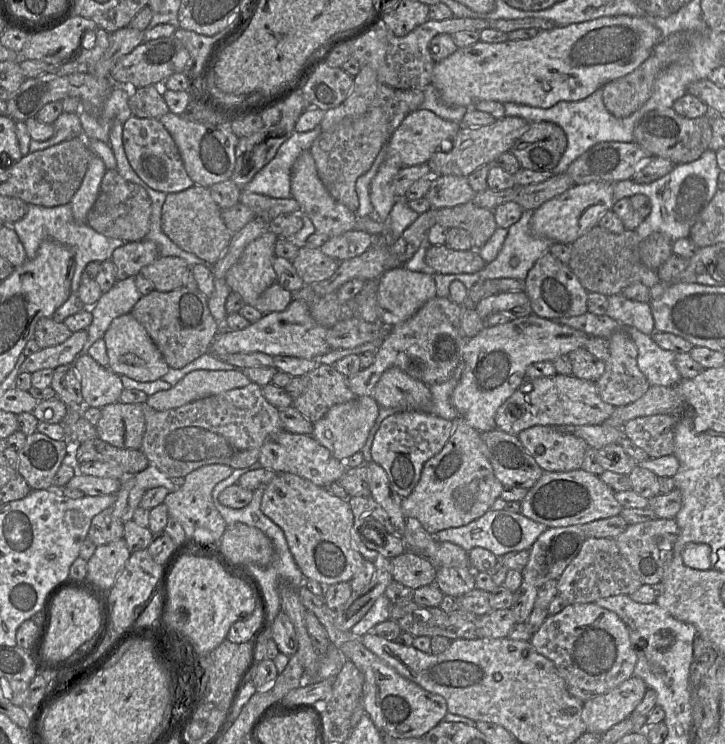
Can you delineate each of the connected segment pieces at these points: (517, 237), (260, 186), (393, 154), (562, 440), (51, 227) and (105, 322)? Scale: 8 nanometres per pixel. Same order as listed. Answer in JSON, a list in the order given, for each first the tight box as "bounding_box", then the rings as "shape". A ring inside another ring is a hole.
[{"bounding_box":[482,210,553,281],"shape":[[[524,210],[508,234],[497,258],[482,270],[482,279],[513,278],[525,281],[536,261],[549,251],[553,241],[531,234],[530,221],[534,211]]]},{"bounding_box":[241,125,322,198],"shape":[[[319,125],[307,132],[293,131],[291,136],[279,147],[275,157],[267,163],[241,191],[263,194],[272,198],[291,198],[291,169],[298,156],[309,150],[315,139],[322,133]]]},{"bounding_box":[385,108,461,168],"shape":[[[419,108],[412,111],[392,134],[385,162],[400,168],[427,163],[438,150],[446,147],[461,127],[461,124],[444,120],[430,110]]]},{"bounding_box":[518,425,588,472],"shape":[[[536,425],[518,434],[518,438],[526,451],[534,457],[537,464],[543,471],[568,472],[582,468],[584,455],[588,449],[588,444],[582,438],[575,435],[558,431],[556,427]],[[538,446],[544,446],[545,452],[541,455],[536,453]]]},{"bounding_box":[12,203,125,293],"shape":[[[70,203],[55,207],[28,204],[26,215],[12,224],[12,227],[24,246],[27,260],[31,260],[36,256],[39,246],[46,239],[53,239],[68,246],[73,251],[75,271],[71,281],[72,293],[77,292],[83,270],[88,263],[92,261],[104,262],[110,260],[113,251],[125,243],[123,240],[110,238],[96,232],[87,223],[78,223],[74,219]]]},{"bounding_box":[84,277,142,352],"shape":[[[135,277],[117,280],[113,287],[102,293],[98,301],[90,308],[93,319],[87,331],[87,341],[84,352],[96,340],[103,338],[111,322],[124,314],[131,312],[133,306],[142,297],[136,287]]]}]

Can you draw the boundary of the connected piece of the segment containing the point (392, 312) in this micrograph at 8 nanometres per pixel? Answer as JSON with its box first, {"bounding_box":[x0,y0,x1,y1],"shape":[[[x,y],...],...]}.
{"bounding_box":[378,266,436,326],"shape":[[[398,266],[378,279],[378,318],[395,326],[411,318],[426,302],[436,297],[433,275]]]}

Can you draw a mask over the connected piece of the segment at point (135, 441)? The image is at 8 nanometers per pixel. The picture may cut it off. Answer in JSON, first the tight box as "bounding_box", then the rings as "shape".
{"bounding_box":[95,401,145,449],"shape":[[[117,401],[101,408],[95,428],[98,437],[112,446],[141,449],[145,426],[142,404]]]}

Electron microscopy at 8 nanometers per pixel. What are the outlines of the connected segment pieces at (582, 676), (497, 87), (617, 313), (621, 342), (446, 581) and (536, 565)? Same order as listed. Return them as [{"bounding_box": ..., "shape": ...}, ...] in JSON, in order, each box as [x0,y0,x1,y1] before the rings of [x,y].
[{"bounding_box":[529,602,637,703],"shape":[[[595,602],[568,604],[558,614],[548,615],[529,642],[536,652],[553,662],[568,692],[583,703],[633,676],[637,662],[625,623]]]},{"bounding_box":[432,16,661,108],"shape":[[[605,16],[564,27],[540,31],[526,40],[507,40],[501,43],[478,41],[458,48],[448,58],[436,62],[432,85],[448,106],[473,106],[482,100],[512,102],[538,108],[550,108],[561,101],[580,101],[602,88],[608,82],[621,78],[637,69],[661,40],[661,32],[646,19],[636,16]]]},{"bounding_box":[606,293,655,335],"shape":[[[621,293],[608,297],[606,315],[620,324],[636,328],[646,335],[655,332],[650,303],[641,303],[625,298]]]},{"bounding_box":[595,331,650,408],"shape":[[[617,331],[608,342],[610,356],[604,373],[595,382],[597,391],[604,402],[615,408],[627,406],[641,398],[650,384],[638,368],[638,350],[629,334]]]},{"bounding_box":[435,567,476,598],"shape":[[[438,567],[435,584],[444,595],[458,598],[476,588],[475,571],[463,567]]]},{"bounding_box":[522,525,586,588],"shape":[[[581,525],[548,527],[529,549],[528,563],[522,570],[523,578],[536,588],[549,580],[557,580],[578,554],[585,539],[586,536],[581,530]]]}]

